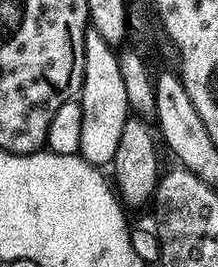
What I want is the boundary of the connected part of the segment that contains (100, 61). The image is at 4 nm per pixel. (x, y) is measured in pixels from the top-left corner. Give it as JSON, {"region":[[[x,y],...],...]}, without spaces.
{"region":[[[93,28],[84,33],[84,87],[80,89],[78,101],[82,108],[79,157],[97,168],[103,167],[103,162],[111,163],[116,157],[122,128],[130,117],[130,107],[119,71],[117,51]]]}

